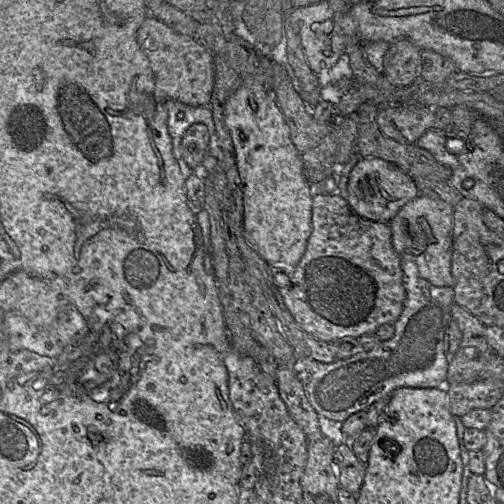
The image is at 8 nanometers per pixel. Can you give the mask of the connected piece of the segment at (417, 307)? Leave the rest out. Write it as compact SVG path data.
M402 259L401 268L406 297L403 310L393 324L392 338L380 342L370 351L336 359L332 363L321 363L310 356L296 358L293 371L318 415L343 422L373 403L387 400L398 388L437 388L446 381L449 358L443 350L443 333L447 323L453 320L450 310L454 290L434 286L423 279L413 261Z

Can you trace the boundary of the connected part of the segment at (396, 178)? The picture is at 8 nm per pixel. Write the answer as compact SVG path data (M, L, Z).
M360 158L348 180L348 203L359 216L389 223L399 210L420 194L415 182L394 163L381 158Z

